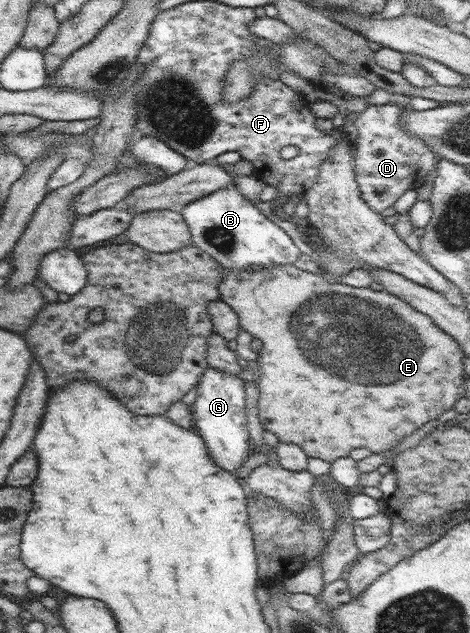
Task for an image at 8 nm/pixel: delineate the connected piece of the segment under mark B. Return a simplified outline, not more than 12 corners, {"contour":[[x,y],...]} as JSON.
{"contour":[[235,184],[179,211],[228,270],[294,264],[290,236]]}

